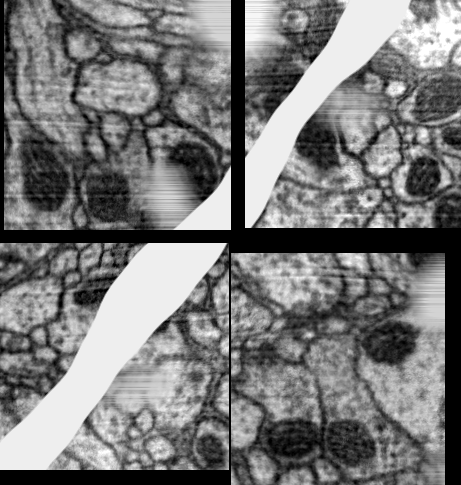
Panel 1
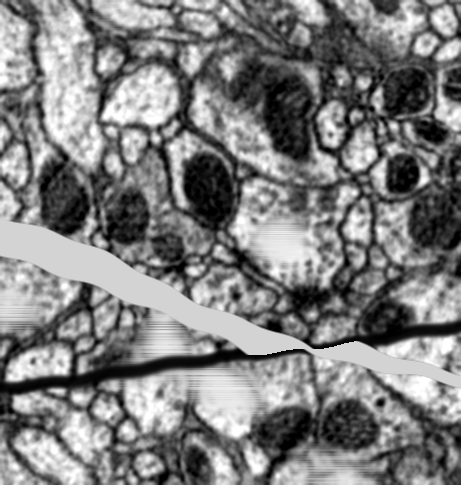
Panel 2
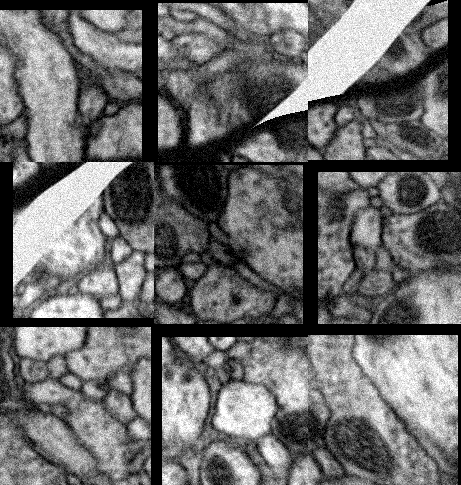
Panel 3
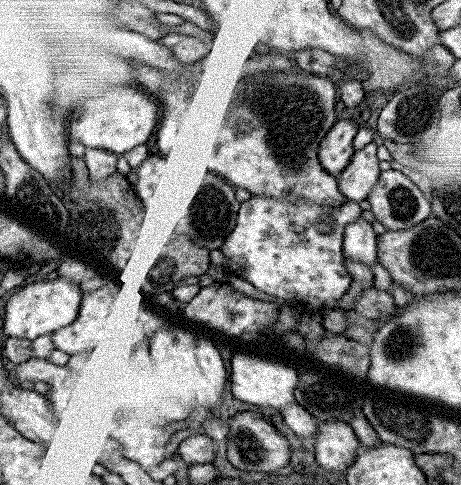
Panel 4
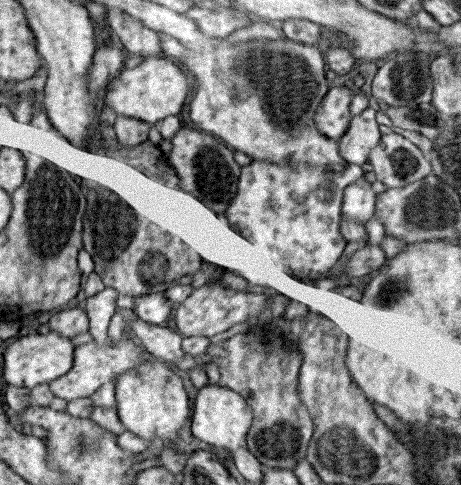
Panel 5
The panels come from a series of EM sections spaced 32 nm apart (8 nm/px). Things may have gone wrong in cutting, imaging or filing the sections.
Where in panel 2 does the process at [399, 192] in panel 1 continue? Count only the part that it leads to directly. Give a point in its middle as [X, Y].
[400, 174]

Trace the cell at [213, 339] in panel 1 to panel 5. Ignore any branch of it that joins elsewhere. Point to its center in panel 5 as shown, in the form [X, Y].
[161, 341]

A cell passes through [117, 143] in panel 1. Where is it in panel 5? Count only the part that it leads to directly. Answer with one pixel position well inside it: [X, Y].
[127, 132]

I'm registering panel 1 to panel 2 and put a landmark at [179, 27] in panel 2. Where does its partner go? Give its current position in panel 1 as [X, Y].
[160, 28]

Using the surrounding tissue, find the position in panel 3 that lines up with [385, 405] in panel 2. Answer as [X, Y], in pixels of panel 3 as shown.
[399, 437]

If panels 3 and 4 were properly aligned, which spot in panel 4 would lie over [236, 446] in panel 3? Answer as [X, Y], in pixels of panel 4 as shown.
[261, 417]

